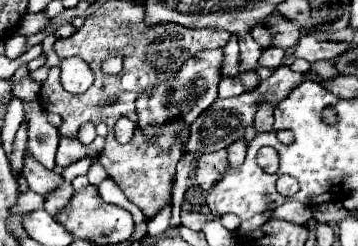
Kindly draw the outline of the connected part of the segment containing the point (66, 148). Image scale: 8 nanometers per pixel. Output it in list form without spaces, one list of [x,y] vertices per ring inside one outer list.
[[[61,137],[59,151],[56,152],[55,163],[61,167],[67,167],[67,165],[79,161],[81,157],[99,155],[103,151],[103,145],[105,145],[105,139],[103,137],[97,137],[91,145],[83,145],[79,139]]]

